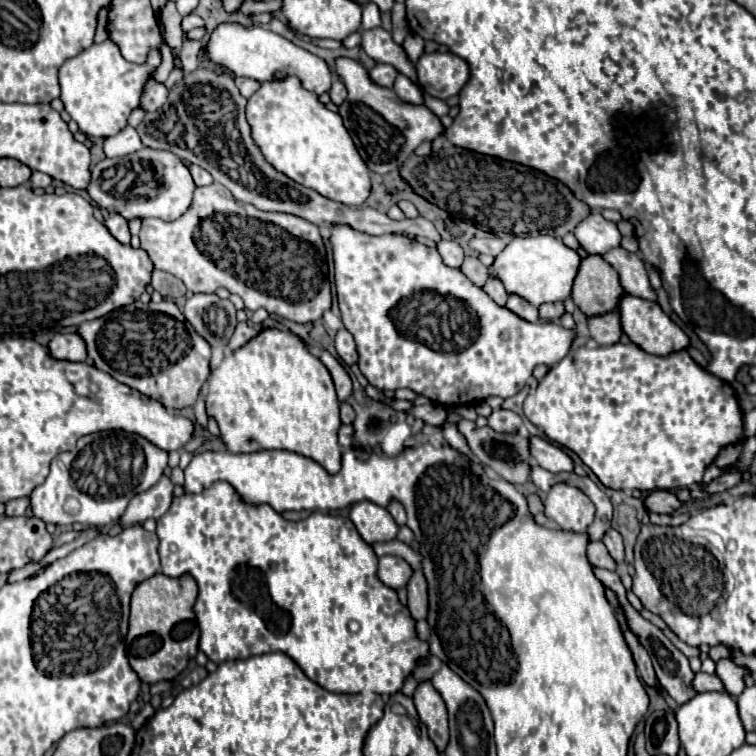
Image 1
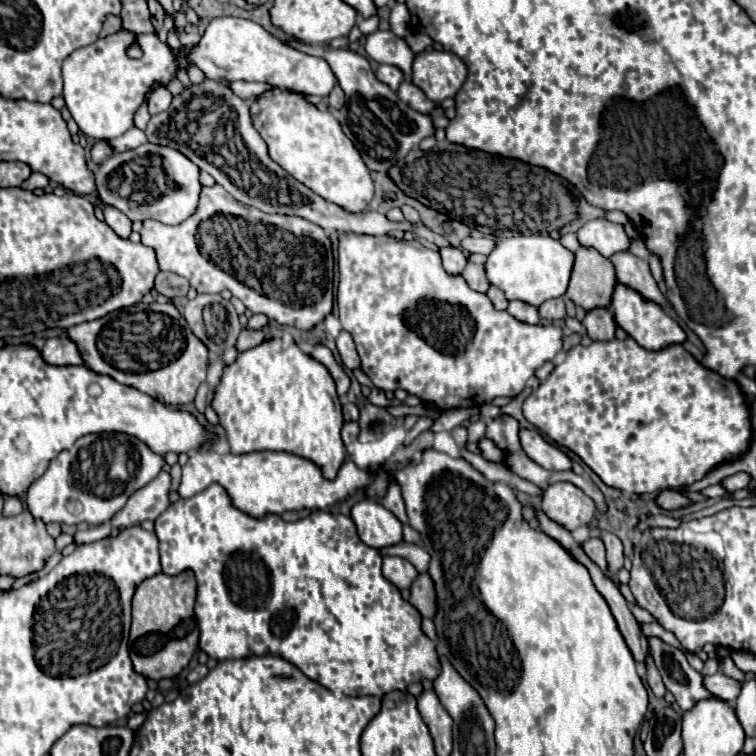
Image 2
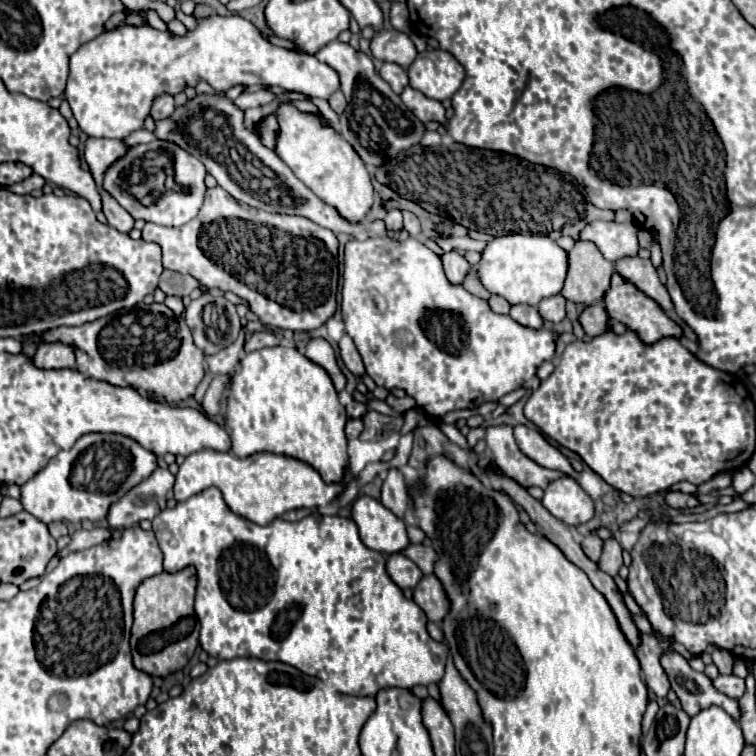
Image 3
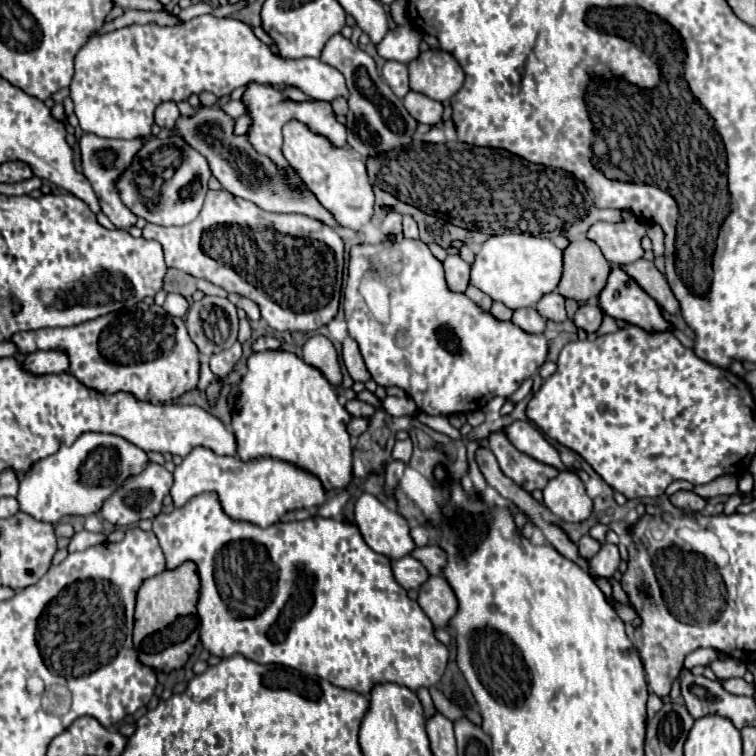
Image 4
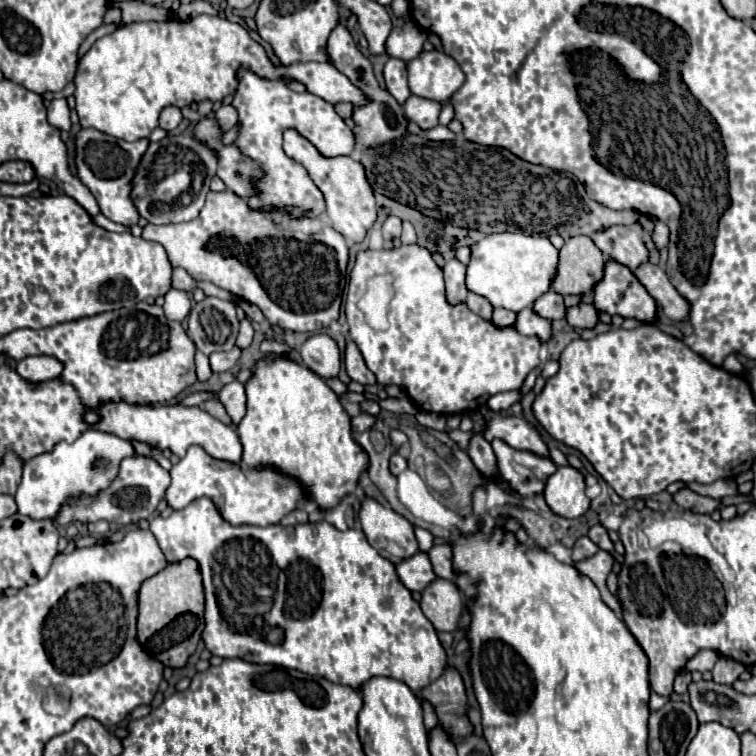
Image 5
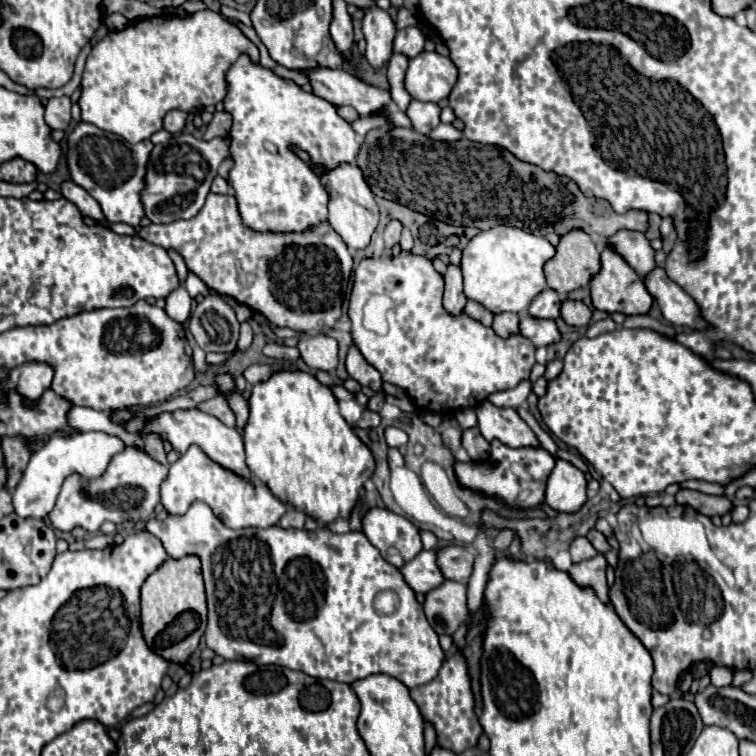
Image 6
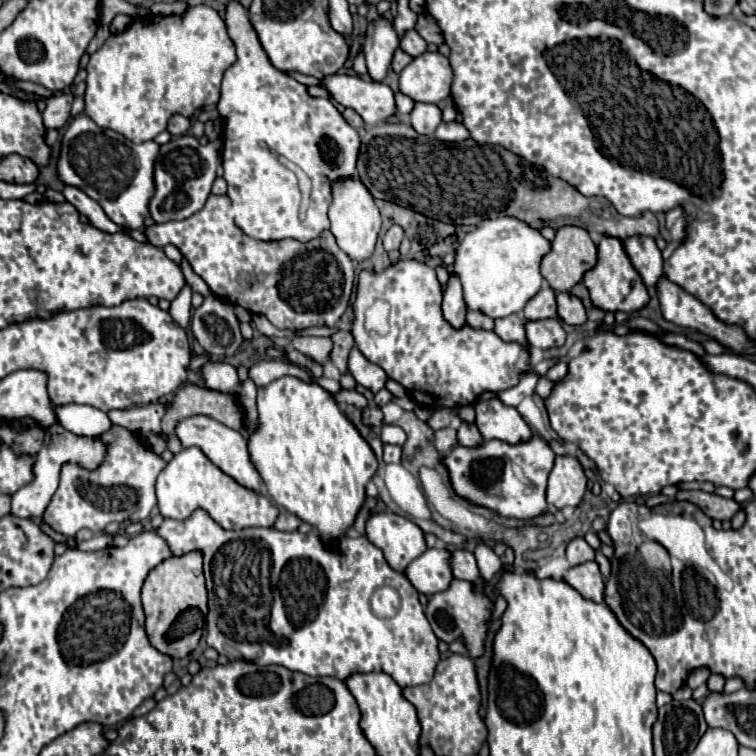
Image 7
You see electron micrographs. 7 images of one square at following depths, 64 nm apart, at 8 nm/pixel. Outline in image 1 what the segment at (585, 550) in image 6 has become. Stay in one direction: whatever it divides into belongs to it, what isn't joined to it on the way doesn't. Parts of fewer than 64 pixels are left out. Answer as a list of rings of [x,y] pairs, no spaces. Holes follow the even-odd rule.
[[[590,542],[588,544],[588,560],[590,560],[590,564],[594,564],[598,568],[606,568],[606,570],[618,568],[616,560],[612,560],[612,556],[608,556],[608,550],[604,548],[602,542]]]

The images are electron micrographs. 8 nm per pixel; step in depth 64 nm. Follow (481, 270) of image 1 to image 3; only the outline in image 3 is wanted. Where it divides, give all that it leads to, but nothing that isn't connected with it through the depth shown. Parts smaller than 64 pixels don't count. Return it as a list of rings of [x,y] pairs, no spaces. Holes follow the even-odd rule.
[[[472,268],[472,270],[468,272],[468,276],[464,278],[464,288],[466,288],[470,294],[478,296],[478,298],[484,298],[484,300],[490,298],[490,292],[480,284],[480,276],[476,276],[476,268]]]

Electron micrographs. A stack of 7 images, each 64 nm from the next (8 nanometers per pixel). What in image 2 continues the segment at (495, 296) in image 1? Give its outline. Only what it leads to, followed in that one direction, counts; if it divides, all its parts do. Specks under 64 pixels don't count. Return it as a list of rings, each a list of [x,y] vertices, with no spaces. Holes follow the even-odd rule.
[[[488,288],[488,298],[490,298],[490,302],[498,308],[498,310],[506,310],[506,306],[508,306],[508,300],[506,300],[506,296],[504,296],[504,292],[500,292],[500,288]]]

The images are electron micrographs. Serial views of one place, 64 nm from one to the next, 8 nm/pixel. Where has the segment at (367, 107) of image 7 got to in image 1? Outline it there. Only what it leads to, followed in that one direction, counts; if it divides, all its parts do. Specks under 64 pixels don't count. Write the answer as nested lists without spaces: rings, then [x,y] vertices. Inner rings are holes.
[[[220,24],[210,34],[210,46],[206,50],[206,58],[208,58],[208,62],[216,60],[216,64],[222,64],[234,76],[248,76],[258,82],[266,82],[266,80],[294,74],[302,80],[304,88],[308,88],[316,94],[328,92],[330,84],[332,84],[330,68],[326,66],[326,62],[322,58],[310,54],[308,50],[292,44],[284,36],[274,34],[262,26],[244,28],[240,24]],[[112,40],[92,44],[88,50],[66,60],[60,68],[60,100],[70,118],[88,138],[108,138],[126,126],[128,114],[138,108],[142,86],[150,72],[160,66],[160,52],[152,50],[144,66],[126,62]]]

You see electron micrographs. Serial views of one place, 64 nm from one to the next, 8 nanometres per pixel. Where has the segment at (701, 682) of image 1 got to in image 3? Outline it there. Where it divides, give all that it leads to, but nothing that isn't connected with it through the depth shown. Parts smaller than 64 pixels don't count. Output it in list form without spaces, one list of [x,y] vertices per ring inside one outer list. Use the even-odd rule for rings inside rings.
[[[720,674],[718,678],[712,680],[712,686],[718,690],[718,692],[724,692],[728,698],[734,698],[738,700],[742,694],[744,694],[744,680],[730,674],[730,676],[724,676]]]

